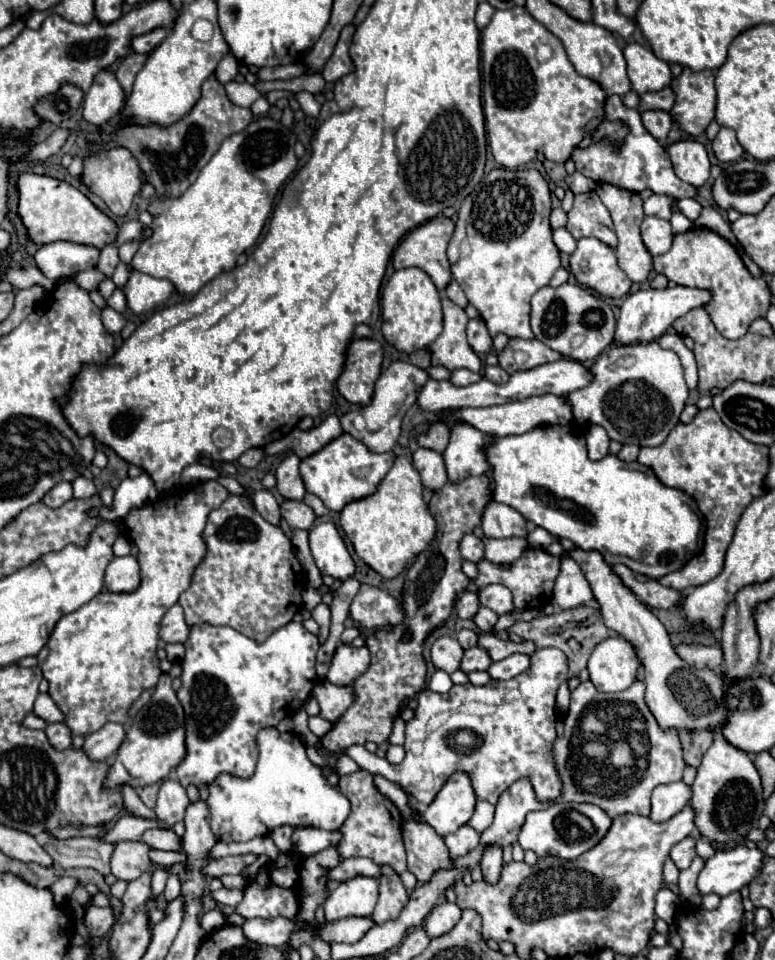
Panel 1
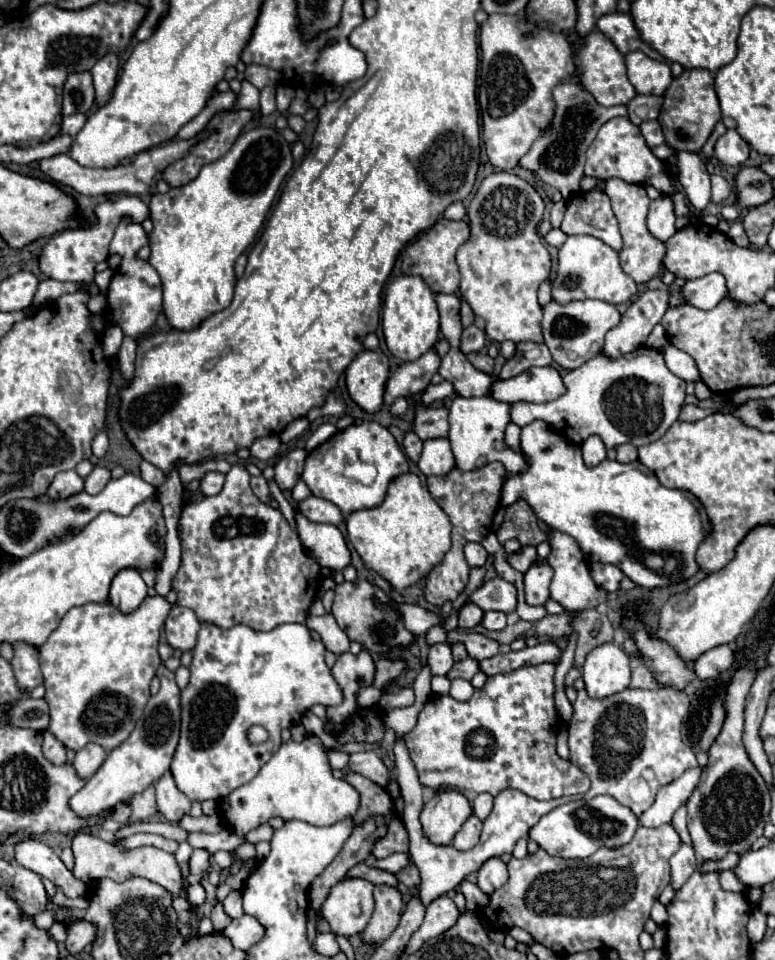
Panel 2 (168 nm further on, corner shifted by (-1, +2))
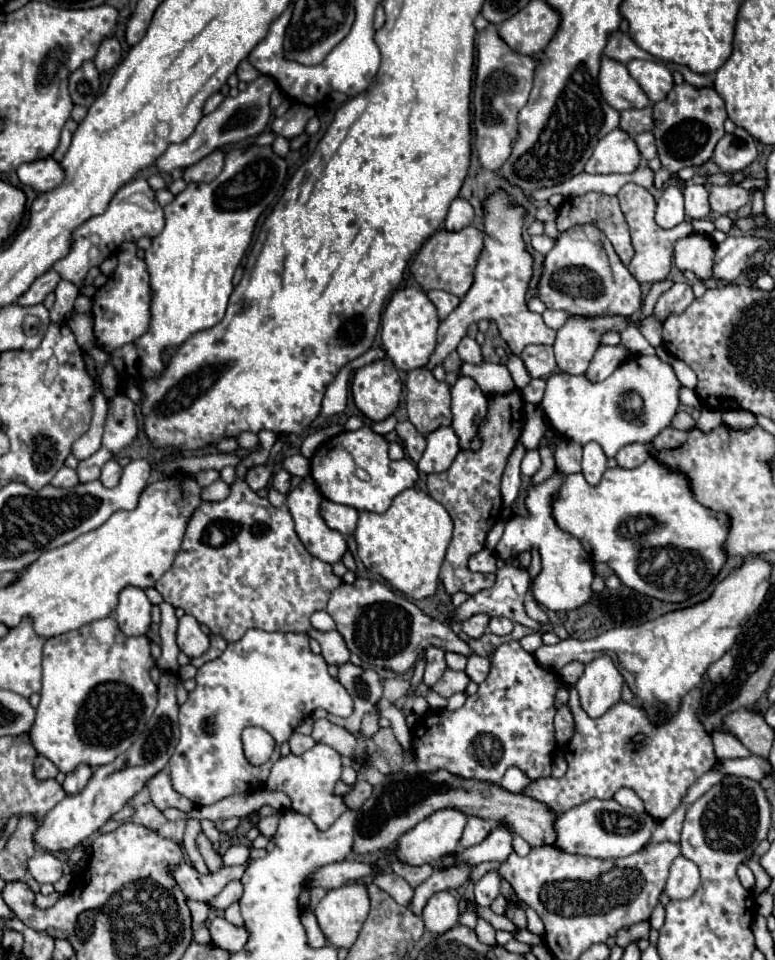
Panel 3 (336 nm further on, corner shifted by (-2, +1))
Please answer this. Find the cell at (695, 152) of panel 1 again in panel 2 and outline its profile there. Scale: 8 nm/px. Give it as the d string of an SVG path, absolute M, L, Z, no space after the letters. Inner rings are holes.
M676 154L678 182L684 188L684 194L692 208L704 210L710 202L710 174L706 170L706 162L700 154Z

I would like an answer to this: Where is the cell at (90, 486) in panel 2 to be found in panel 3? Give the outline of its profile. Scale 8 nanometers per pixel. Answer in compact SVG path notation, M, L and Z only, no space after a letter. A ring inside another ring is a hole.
M111 459L109 463L105 463L105 467L101 471L101 483L105 487L115 487L121 479L121 471L123 471L123 467L115 459Z

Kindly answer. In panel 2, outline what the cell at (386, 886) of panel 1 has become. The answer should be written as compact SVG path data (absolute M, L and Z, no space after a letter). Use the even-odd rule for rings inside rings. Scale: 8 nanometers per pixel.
M378 884L374 888L374 898L376 898L376 910L368 926L364 928L362 938L364 942L380 944L396 930L400 922L400 914L404 910L404 902L402 902L400 890L386 884Z

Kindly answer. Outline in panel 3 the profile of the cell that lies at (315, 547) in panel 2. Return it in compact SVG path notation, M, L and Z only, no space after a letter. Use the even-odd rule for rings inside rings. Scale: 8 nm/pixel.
M307 475L307 477L305 477L295 489L291 489L291 493L287 495L287 507L289 507L291 515L293 515L295 531L297 531L299 539L301 539L301 543L305 545L305 549L307 549L313 557L317 557L317 559L321 559L321 561L337 563L337 561L341 561L343 553L347 551L347 543L345 543L345 539L343 539L343 535L341 535L339 531L327 527L327 523L323 521L323 517L321 517L321 513L319 513L321 501L323 501L323 495L321 495L321 491L319 491L319 487L315 485L315 481L313 481L311 475Z

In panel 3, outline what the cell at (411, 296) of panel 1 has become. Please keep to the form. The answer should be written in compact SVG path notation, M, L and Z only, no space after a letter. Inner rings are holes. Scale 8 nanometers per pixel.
M405 287L393 293L391 301L385 307L383 319L381 319L381 341L387 357L393 361L393 365L399 371L413 371L419 367L425 367L429 363L431 353L435 351L435 339L437 339L437 327L439 317L435 305L429 301L429 297L417 289L417 287Z

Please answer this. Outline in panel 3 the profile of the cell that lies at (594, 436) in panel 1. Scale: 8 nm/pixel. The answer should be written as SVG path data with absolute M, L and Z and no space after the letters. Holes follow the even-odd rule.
M587 443L583 447L583 477L589 485L597 485L607 469L607 457L597 443Z

